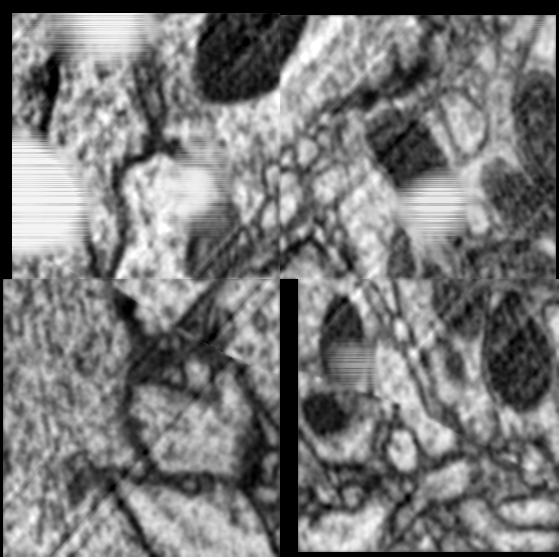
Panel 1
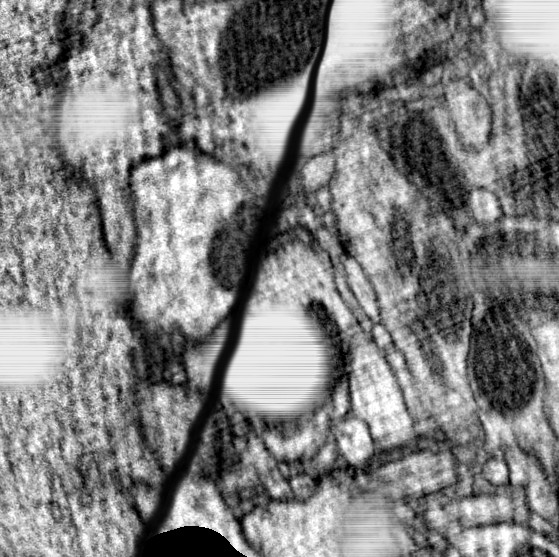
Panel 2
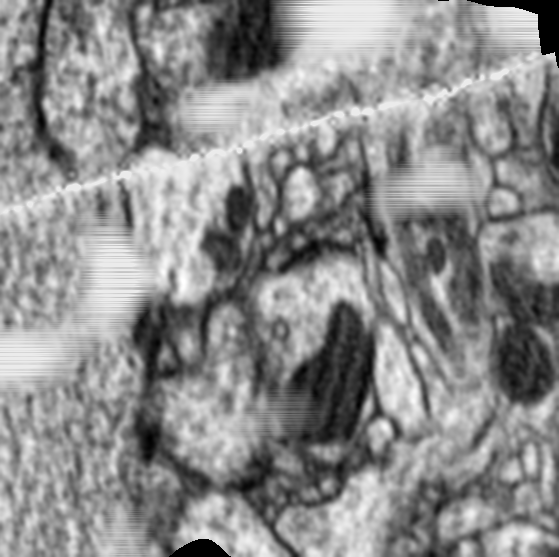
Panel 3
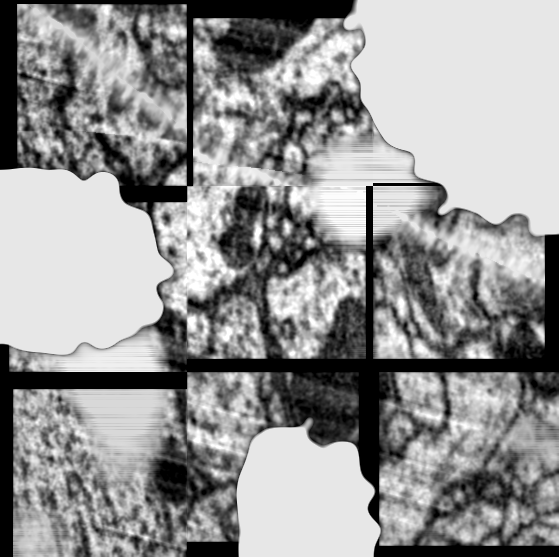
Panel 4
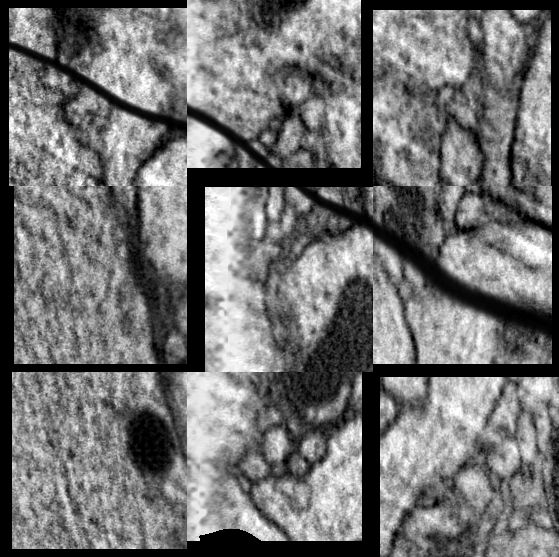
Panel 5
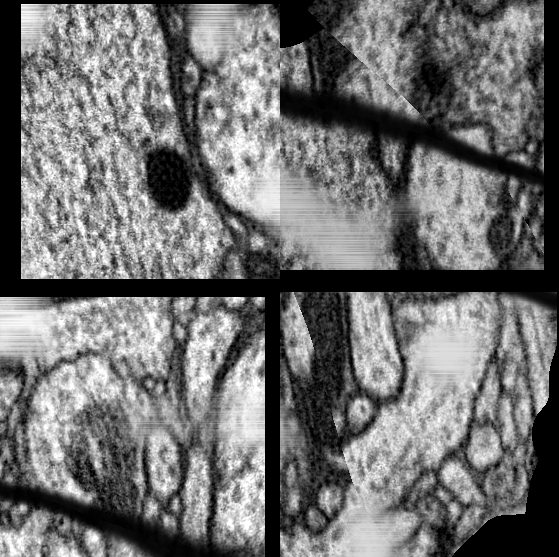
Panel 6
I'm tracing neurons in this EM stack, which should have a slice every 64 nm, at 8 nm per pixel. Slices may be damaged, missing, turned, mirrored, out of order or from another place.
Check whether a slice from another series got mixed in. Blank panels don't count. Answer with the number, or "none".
none

